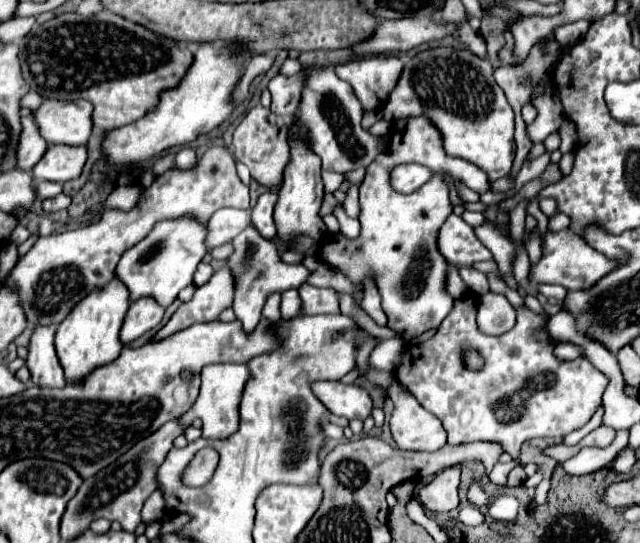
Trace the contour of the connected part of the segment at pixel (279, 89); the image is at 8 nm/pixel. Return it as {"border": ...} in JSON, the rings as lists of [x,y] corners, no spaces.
{"border":[[[313,65],[305,71],[299,71],[291,77],[287,75],[277,75],[269,81],[269,91],[271,91],[271,111],[285,117],[287,121],[291,121],[297,113],[297,107],[301,103],[301,95],[303,89],[307,85],[307,79],[313,71],[317,71],[319,67],[327,67],[327,65]]]}

